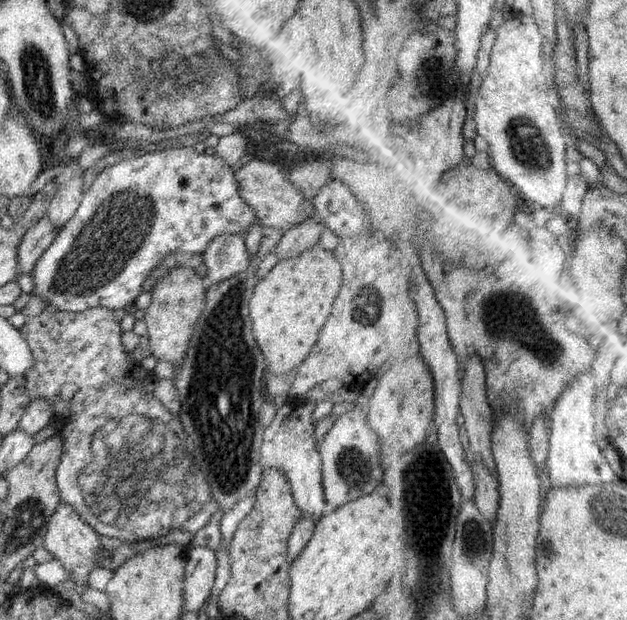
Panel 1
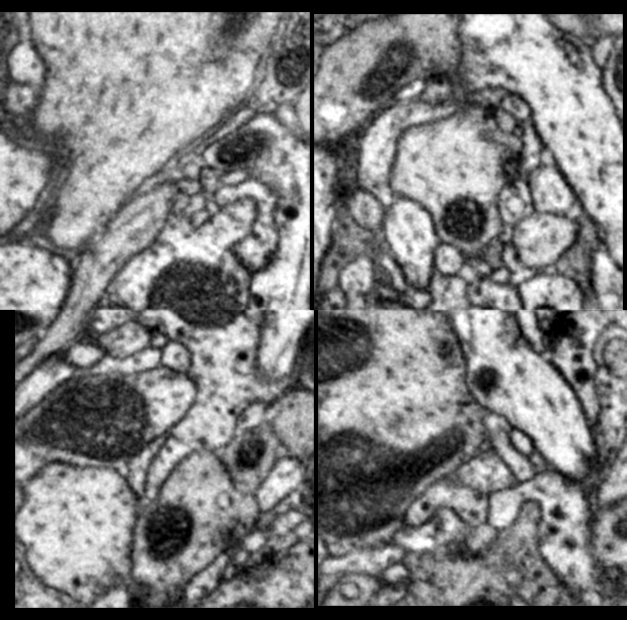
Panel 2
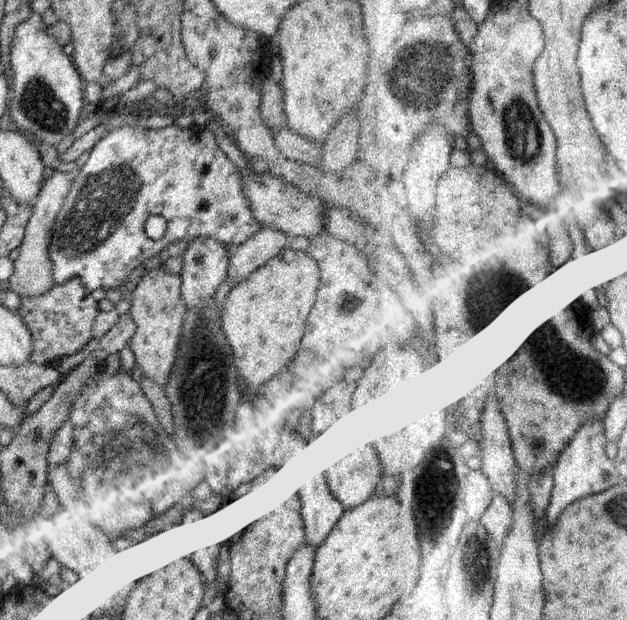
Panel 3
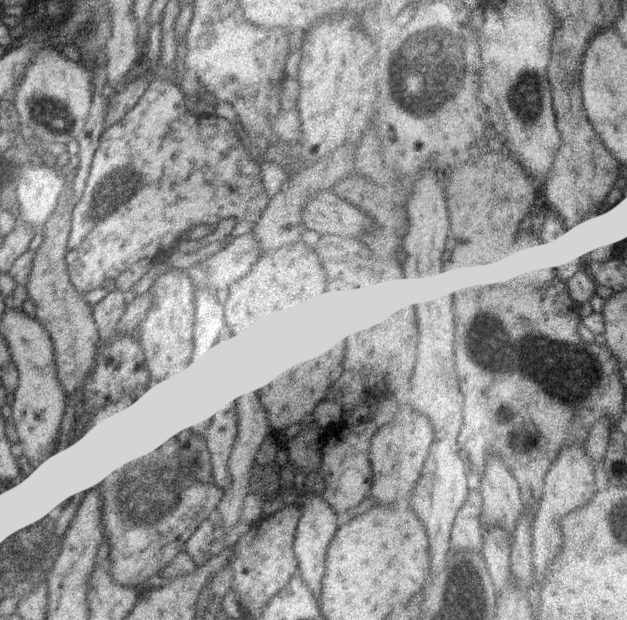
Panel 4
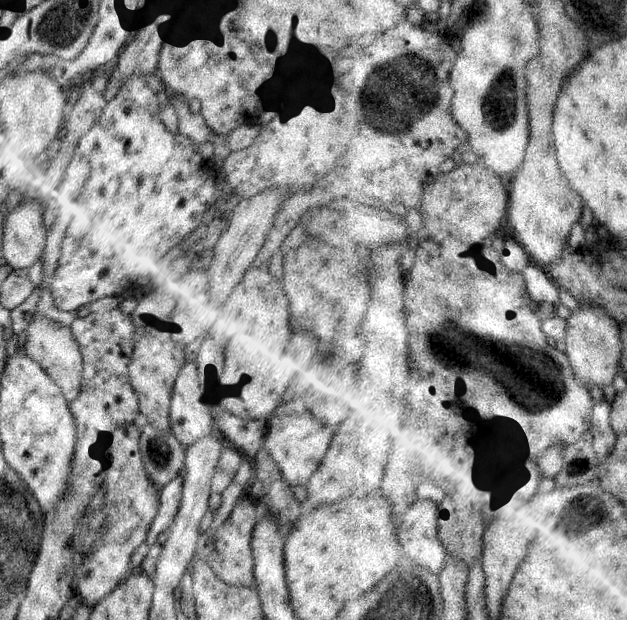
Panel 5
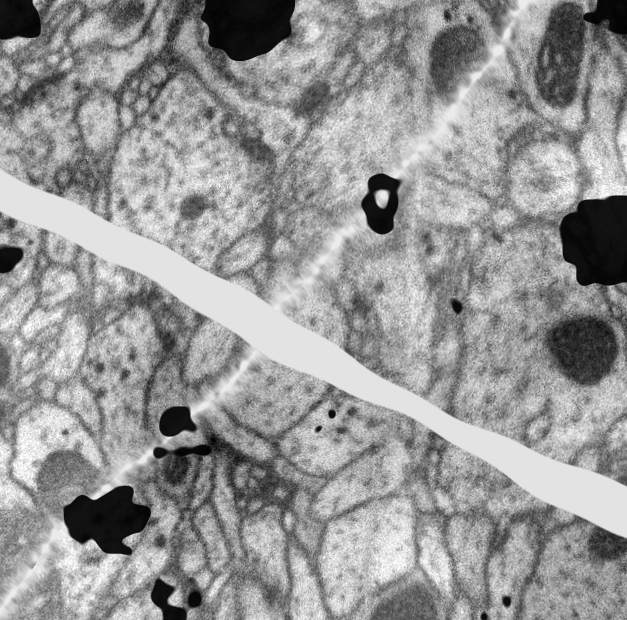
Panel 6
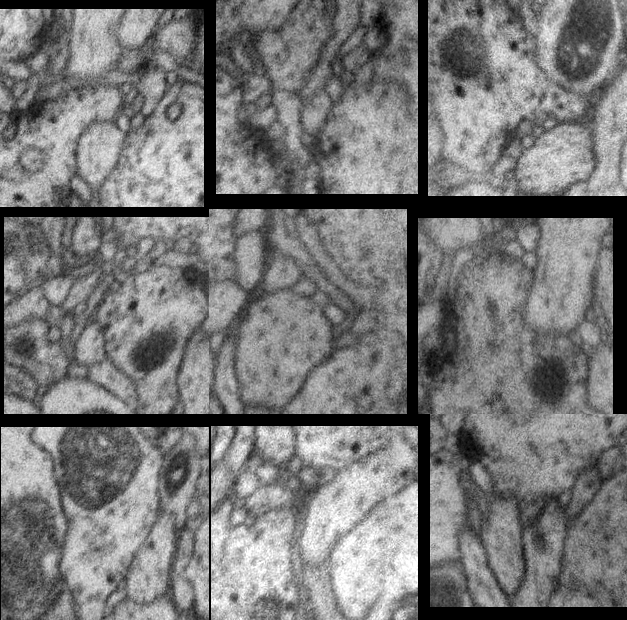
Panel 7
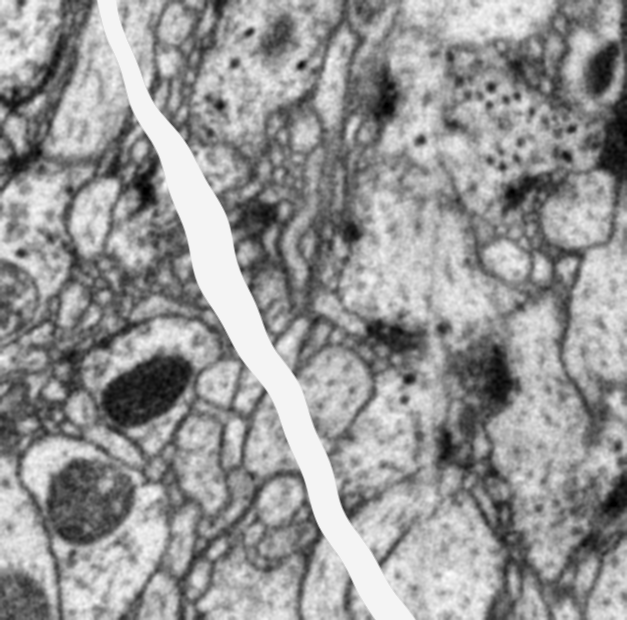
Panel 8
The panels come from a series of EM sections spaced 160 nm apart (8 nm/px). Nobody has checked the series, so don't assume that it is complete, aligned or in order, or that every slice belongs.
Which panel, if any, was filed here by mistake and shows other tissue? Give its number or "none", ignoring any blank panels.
2

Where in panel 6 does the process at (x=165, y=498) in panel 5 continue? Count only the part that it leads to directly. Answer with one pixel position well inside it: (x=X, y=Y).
(x=202, y=488)

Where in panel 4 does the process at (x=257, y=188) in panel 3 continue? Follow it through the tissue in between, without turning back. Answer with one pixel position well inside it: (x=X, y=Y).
(x=329, y=215)

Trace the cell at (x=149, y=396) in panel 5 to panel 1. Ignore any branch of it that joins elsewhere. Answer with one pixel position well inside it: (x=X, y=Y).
(x=179, y=303)

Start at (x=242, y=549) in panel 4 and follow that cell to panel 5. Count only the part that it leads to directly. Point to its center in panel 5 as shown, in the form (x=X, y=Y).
(x=232, y=560)

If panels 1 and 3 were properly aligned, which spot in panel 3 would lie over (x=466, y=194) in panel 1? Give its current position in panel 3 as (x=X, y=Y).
(x=460, y=198)

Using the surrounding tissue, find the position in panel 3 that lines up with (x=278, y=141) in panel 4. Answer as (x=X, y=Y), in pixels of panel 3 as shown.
(x=273, y=150)

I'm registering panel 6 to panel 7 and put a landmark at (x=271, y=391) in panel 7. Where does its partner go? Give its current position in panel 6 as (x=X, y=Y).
(x=266, y=431)

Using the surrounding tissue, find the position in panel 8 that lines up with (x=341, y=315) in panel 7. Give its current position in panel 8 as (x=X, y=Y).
(x=385, y=347)

